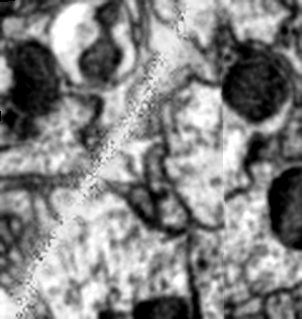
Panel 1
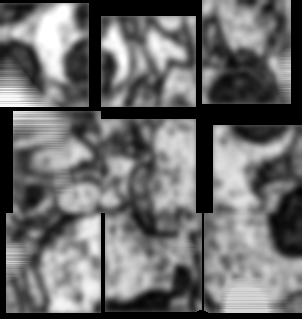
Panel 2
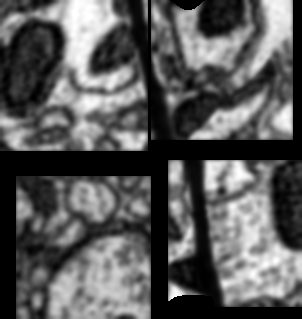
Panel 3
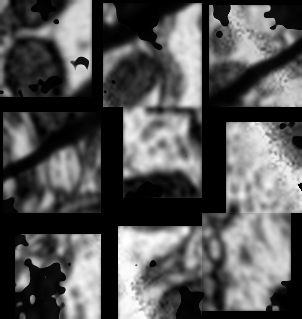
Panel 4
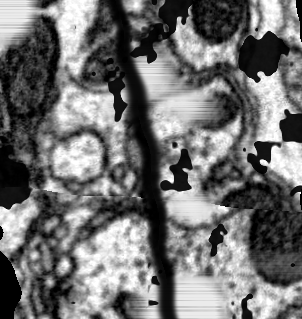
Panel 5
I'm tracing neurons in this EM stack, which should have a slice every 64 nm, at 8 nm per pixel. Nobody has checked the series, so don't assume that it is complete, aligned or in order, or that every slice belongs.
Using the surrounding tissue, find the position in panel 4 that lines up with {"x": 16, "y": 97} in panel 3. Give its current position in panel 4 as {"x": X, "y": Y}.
{"x": 45, "y": 118}

